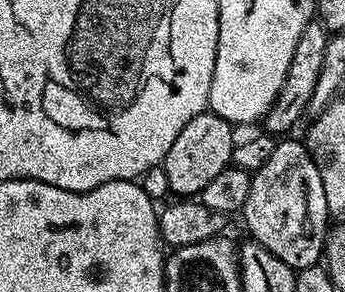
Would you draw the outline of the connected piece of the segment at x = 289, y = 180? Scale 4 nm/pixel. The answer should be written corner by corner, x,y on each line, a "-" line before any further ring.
291,139
280,140
269,159
265,159
258,171
251,174
249,199
245,199
241,220
247,224
247,229
251,232
248,233
250,240
261,243
265,251
277,255
277,259
281,259
281,263
285,263
290,269
297,270
320,264
323,245
327,242
329,214
325,203
325,186
321,184
320,165
311,156
302,140
287,140

